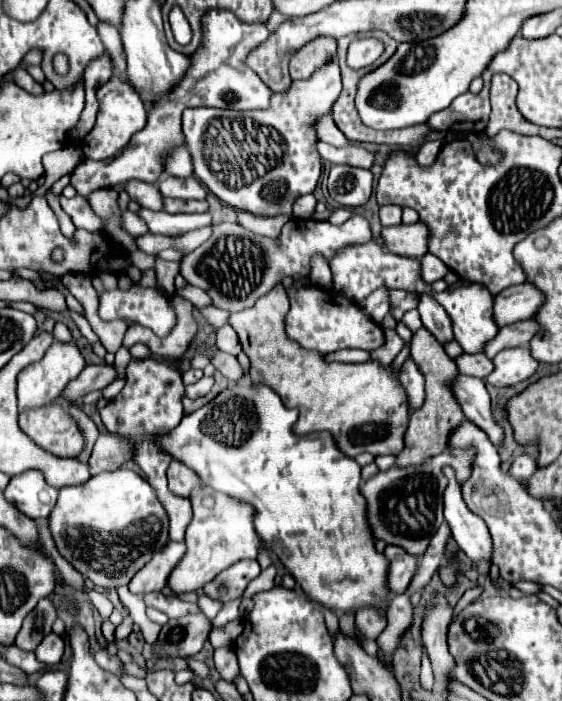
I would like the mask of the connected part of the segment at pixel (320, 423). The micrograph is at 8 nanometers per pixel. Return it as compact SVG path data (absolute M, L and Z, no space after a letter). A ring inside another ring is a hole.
M277 283L269 293L259 297L253 307L233 313L229 325L239 335L241 347L251 359L253 383L265 383L275 389L287 407L299 407L301 421L295 423L295 433L311 433L327 429L335 435L347 457L359 453L399 455L405 447L405 431L409 421L409 401L401 385L401 367L367 363L329 363L317 351L307 351L287 339L283 317L287 315L289 299L283 283Z

